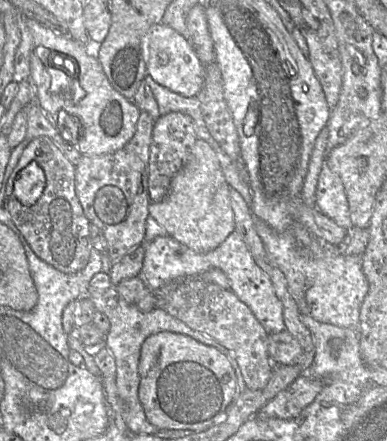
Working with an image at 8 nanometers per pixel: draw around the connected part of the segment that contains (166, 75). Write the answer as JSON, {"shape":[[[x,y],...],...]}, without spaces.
{"shape":[[[162,23],[148,30],[147,74],[159,85],[185,97],[197,96],[204,84],[204,67],[198,59],[191,43]]]}

